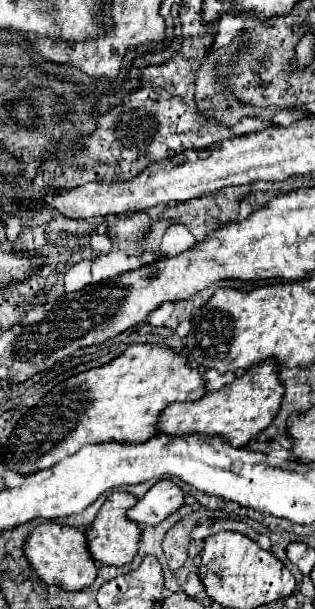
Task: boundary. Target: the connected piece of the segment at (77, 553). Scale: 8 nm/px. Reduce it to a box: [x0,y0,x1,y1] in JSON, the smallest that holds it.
[24,522,98,590]

